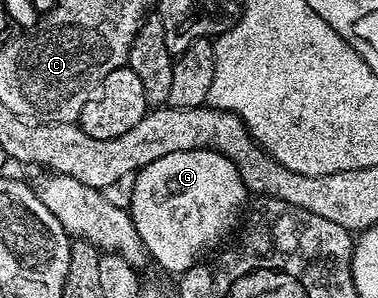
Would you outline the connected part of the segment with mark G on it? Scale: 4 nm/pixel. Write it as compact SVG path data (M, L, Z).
M211 148L183 150L155 158L155 162L138 170L132 180L133 189L129 192L127 207L130 218L135 222L135 230L139 230L139 238L152 263L174 274L186 272L202 259L201 251L204 248L219 243L221 236L228 234L229 227L236 222L247 197L247 189L239 170L224 154Z

